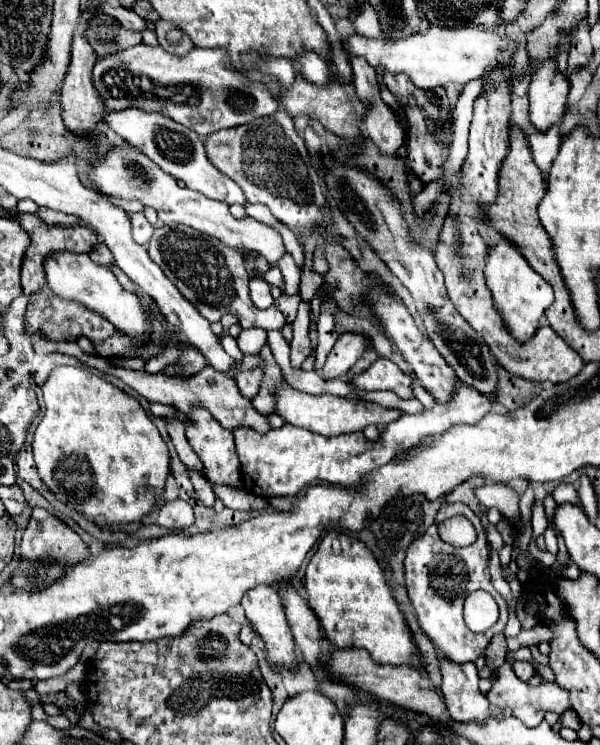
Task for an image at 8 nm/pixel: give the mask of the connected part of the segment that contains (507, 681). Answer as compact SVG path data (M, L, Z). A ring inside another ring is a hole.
M507 662L501 666L501 676L493 680L493 686L485 698L491 702L491 706L497 706L501 710L507 708L511 716L519 718L527 728L535 728L537 724L541 724L545 712L551 712L551 710L555 712L555 708L571 708L569 692L565 692L565 688L561 688L555 682L547 682L547 680L543 680L539 686L529 686L527 682L521 682L515 676L515 672L511 670L511 664Z

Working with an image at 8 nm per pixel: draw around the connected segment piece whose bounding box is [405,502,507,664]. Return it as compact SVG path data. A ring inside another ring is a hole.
M461 502L443 504L437 512L437 520L417 540L413 540L409 544L407 556L405 556L405 586L409 592L409 600L415 606L415 612L417 612L417 618L419 618L423 632L437 644L441 654L453 662L461 664L461 662L477 660L485 652L489 640L497 632L503 632L503 628L507 624L507 604L495 592L495 588L491 584L487 534L485 534L485 528L483 528L479 516L467 504L461 504ZM455 514L463 514L473 522L473 526L477 530L477 542L473 546L455 548L455 546L441 540L437 526ZM475 590L485 590L485 592L493 594L493 598L499 604L499 612L501 612L497 624L489 632L483 632L483 634L471 632L463 620L463 602L465 602L467 594L475 592Z

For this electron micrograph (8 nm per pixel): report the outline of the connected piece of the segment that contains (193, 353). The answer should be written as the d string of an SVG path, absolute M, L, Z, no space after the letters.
M187 350L187 352L179 358L179 364L183 366L183 374L185 374L185 376L191 376L191 374L199 372L203 366L207 366L207 360L205 360L203 354L199 354L197 350Z

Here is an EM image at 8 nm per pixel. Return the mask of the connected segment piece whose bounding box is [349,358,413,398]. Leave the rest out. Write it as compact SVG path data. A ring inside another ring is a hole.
M377 358L367 370L355 374L349 384L355 390L393 390L399 398L413 398L409 376L405 376L397 364L385 358Z

